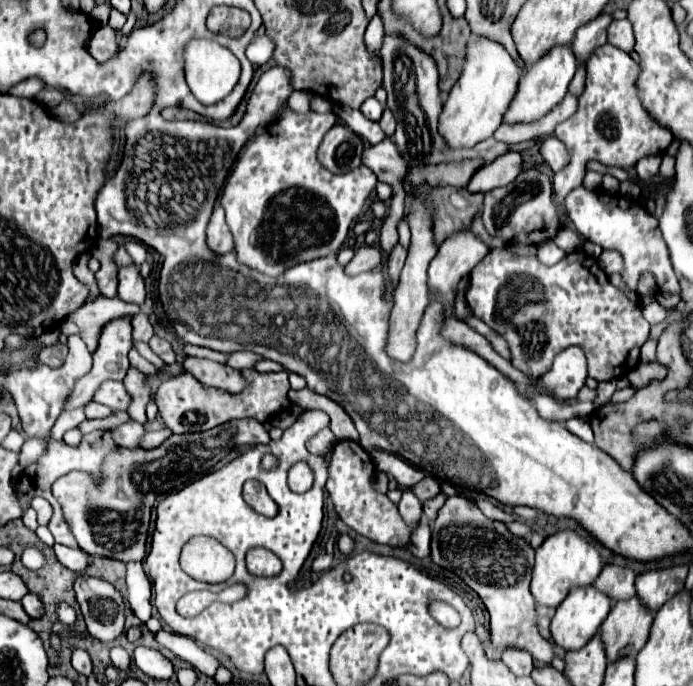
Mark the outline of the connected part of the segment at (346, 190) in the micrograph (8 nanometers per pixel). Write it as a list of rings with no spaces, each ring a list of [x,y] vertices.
[[[284,106],[276,120],[268,126],[256,130],[256,134],[246,142],[240,150],[236,164],[230,170],[230,176],[224,186],[224,194],[220,204],[226,210],[226,222],[234,236],[234,250],[242,264],[256,268],[264,274],[278,276],[286,266],[294,266],[298,262],[308,262],[314,258],[322,258],[326,254],[336,254],[342,242],[348,236],[350,224],[360,216],[370,192],[376,188],[376,174],[368,170],[364,164],[346,172],[332,174],[326,170],[318,158],[316,150],[324,138],[324,134],[338,122],[334,112],[314,112],[298,114]]]

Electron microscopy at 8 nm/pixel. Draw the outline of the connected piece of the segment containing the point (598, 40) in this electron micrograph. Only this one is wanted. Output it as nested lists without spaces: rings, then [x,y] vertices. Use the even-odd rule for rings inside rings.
[[[598,14],[594,20],[584,24],[580,30],[576,30],[576,38],[572,42],[572,50],[578,60],[586,62],[588,56],[594,52],[594,48],[606,44],[606,30],[612,22],[612,14]]]

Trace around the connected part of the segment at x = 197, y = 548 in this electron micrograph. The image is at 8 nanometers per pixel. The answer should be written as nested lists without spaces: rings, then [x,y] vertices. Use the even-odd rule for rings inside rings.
[[[191,538],[182,550],[182,570],[196,580],[218,584],[234,574],[234,556],[214,538]]]

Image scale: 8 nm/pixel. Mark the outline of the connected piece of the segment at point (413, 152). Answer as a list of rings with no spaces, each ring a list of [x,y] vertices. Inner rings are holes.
[[[384,36],[382,60],[384,60],[384,88],[388,92],[386,104],[392,110],[392,114],[396,114],[396,122],[398,122],[392,138],[398,146],[398,152],[406,160],[408,168],[426,166],[426,164],[442,164],[442,162],[444,164],[460,162],[466,158],[478,158],[478,160],[490,162],[502,156],[510,148],[508,144],[498,142],[494,138],[478,142],[474,148],[450,148],[444,136],[438,132],[442,100],[440,100],[438,70],[436,70],[434,60],[398,36]]]

